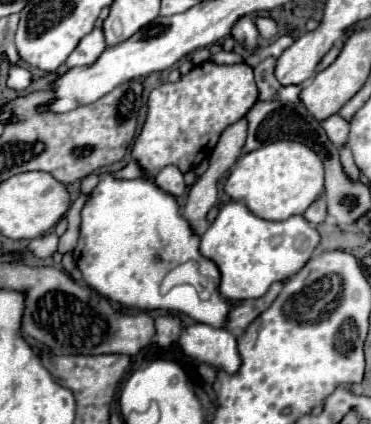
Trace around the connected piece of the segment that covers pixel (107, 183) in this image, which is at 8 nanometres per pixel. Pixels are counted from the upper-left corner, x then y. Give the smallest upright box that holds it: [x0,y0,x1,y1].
[75,172,219,310]

